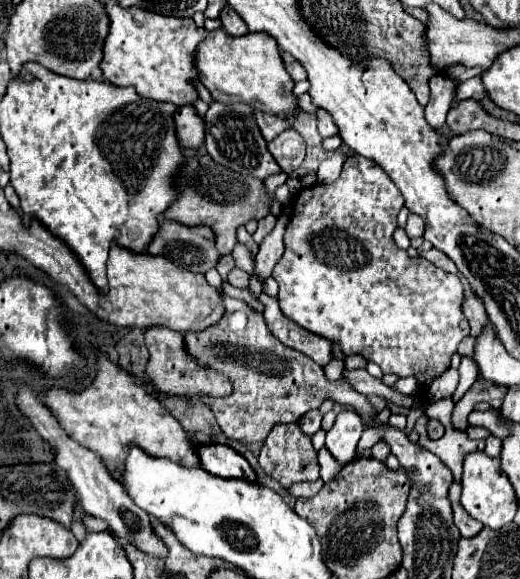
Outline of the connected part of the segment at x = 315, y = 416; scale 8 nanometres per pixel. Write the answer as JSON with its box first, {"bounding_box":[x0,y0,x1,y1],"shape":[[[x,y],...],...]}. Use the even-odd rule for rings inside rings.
{"bounding_box":[299,409,321,435],"shape":[[[319,409],[307,411],[307,415],[303,415],[303,419],[299,419],[299,427],[301,427],[303,433],[313,435],[321,427],[321,413],[319,413]]]}

